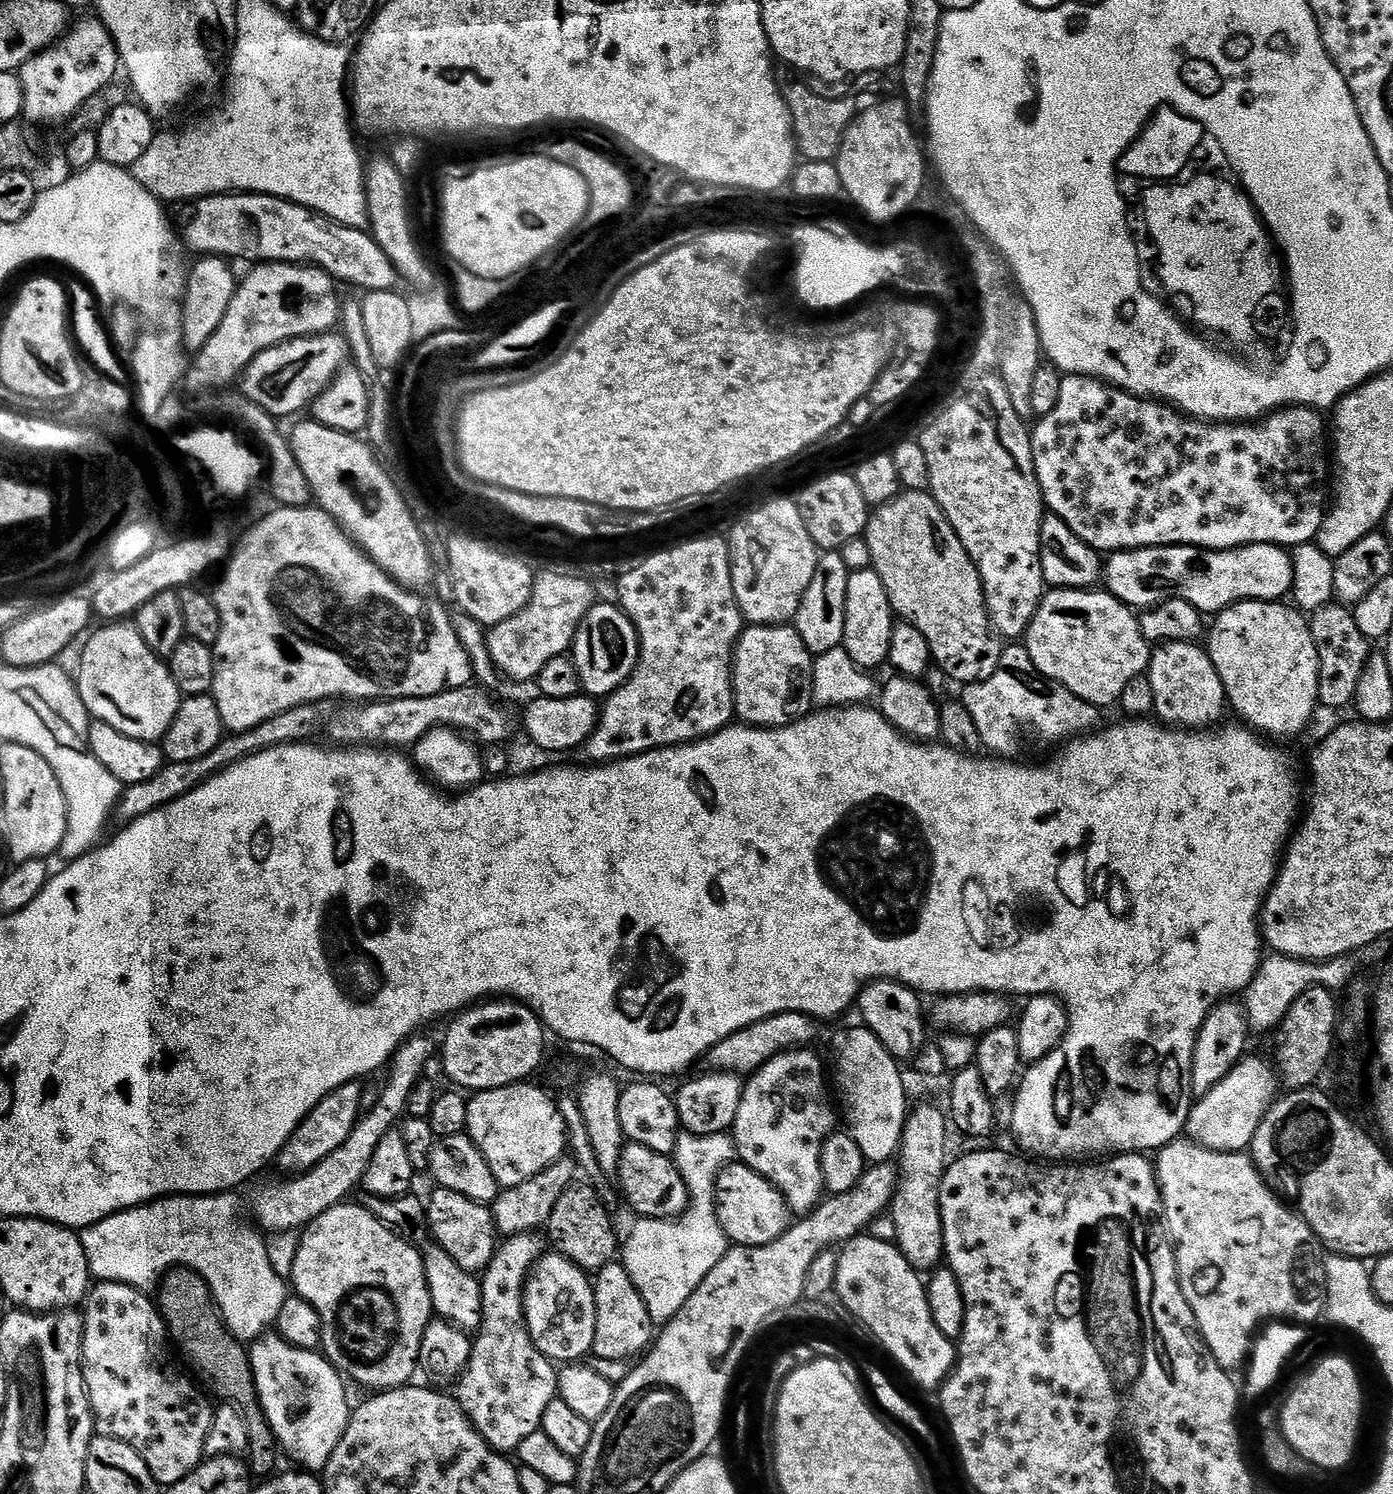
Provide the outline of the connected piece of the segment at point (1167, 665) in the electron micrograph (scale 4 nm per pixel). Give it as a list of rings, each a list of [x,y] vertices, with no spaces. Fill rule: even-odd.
[[[1170,640],[1153,647],[1146,675],[1154,690],[1154,712],[1165,725],[1180,730],[1204,730],[1217,723],[1215,720],[1224,708],[1226,712],[1222,678],[1218,678],[1214,662],[1199,643]]]

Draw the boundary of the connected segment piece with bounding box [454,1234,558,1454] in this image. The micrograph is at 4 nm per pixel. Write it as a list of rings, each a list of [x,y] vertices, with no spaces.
[[[525,1234],[509,1236],[497,1247],[495,1256],[482,1273],[482,1306],[484,1320],[472,1341],[472,1360],[455,1381],[454,1398],[460,1409],[468,1415],[478,1434],[496,1452],[515,1453],[530,1438],[530,1434],[540,1431],[542,1414],[546,1406],[558,1396],[558,1368],[538,1350],[532,1341],[528,1323],[524,1317],[524,1286],[529,1275],[542,1255],[539,1235]]]

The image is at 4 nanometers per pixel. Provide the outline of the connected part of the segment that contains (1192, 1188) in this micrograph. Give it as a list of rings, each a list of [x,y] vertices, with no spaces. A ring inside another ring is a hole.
[[[1177,1138],[1166,1147],[1159,1149],[1155,1157],[1156,1178],[1160,1181],[1160,1195],[1164,1197],[1163,1219],[1168,1219],[1166,1231],[1176,1249],[1176,1273],[1180,1275],[1180,1285],[1182,1294],[1186,1302],[1190,1302],[1190,1310],[1196,1319],[1197,1329],[1202,1337],[1212,1357],[1216,1359],[1223,1368],[1235,1370],[1243,1369],[1249,1359],[1252,1345],[1257,1339],[1258,1333],[1269,1322],[1288,1322],[1295,1318],[1301,1325],[1308,1326],[1312,1320],[1311,1299],[1300,1301],[1296,1293],[1296,1282],[1290,1282],[1290,1262],[1296,1262],[1294,1254],[1298,1254],[1298,1246],[1302,1240],[1310,1240],[1310,1226],[1304,1221],[1303,1215],[1298,1211],[1291,1212],[1285,1201],[1270,1187],[1269,1181],[1265,1180],[1258,1164],[1252,1159],[1251,1155],[1244,1152],[1215,1152],[1209,1148],[1195,1143],[1187,1138]]]

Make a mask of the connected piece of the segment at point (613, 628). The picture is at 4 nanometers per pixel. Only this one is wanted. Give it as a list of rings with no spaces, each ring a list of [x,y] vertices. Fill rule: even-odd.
[[[595,604],[580,623],[570,655],[578,666],[583,691],[593,698],[607,698],[632,677],[640,661],[640,635],[622,608],[615,604]]]

